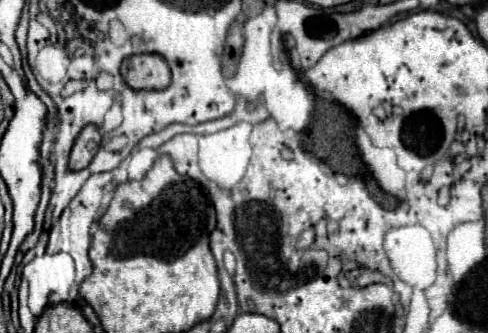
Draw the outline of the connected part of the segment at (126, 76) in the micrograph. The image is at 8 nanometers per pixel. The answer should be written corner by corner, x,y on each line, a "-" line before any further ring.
156,53
132,55
122,61
120,75
124,83
134,91
166,89
170,85
170,69

